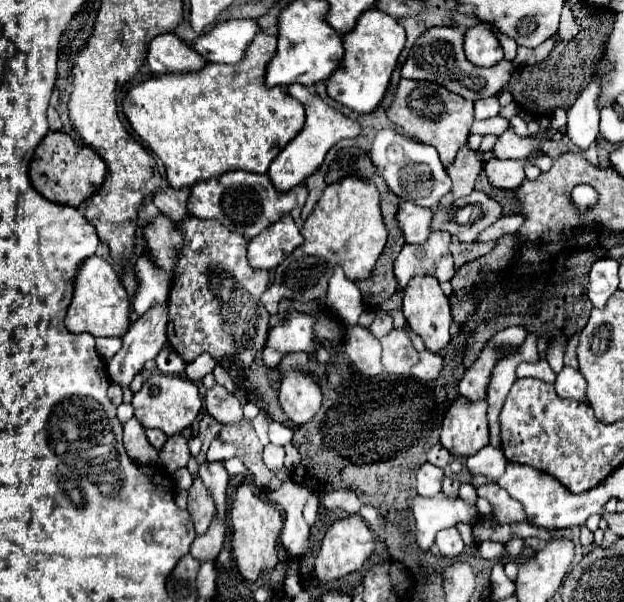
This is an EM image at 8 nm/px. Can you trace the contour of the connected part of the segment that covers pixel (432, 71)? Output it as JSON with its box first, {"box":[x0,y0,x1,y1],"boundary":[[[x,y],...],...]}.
{"box":[401,26,513,102],"boundary":[[[453,26],[425,30],[425,34],[411,48],[407,62],[401,68],[403,78],[437,82],[437,84],[445,86],[447,90],[451,90],[451,92],[455,92],[471,102],[475,102],[479,98],[497,96],[505,88],[505,84],[509,82],[511,72],[513,72],[513,64],[509,60],[501,60],[493,68],[481,68],[481,66],[471,64],[467,60],[467,56],[463,54],[463,34],[461,34],[461,30],[457,30]]]}

